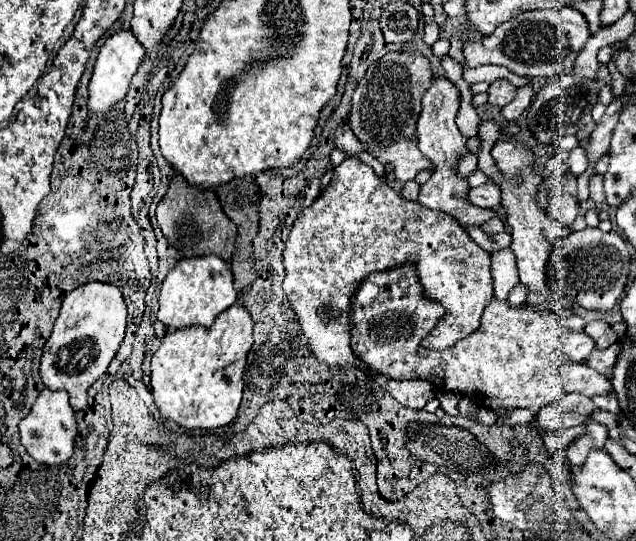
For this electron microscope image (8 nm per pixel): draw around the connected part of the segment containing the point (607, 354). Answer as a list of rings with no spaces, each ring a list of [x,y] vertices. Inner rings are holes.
[[[618,342],[612,344],[612,346],[608,346],[606,350],[598,350],[598,348],[596,348],[596,350],[584,360],[584,364],[588,364],[590,368],[594,368],[598,374],[610,378],[618,352],[620,352],[620,344],[618,344]]]

